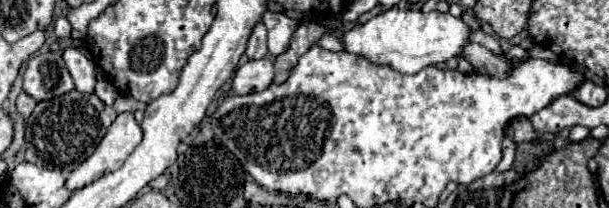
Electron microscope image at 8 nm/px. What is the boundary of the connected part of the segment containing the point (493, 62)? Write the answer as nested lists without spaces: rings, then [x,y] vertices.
[[[474,42],[464,46],[462,56],[474,66],[476,72],[482,72],[488,76],[506,76],[506,72],[510,70],[510,62],[504,56],[492,54],[490,50]]]

